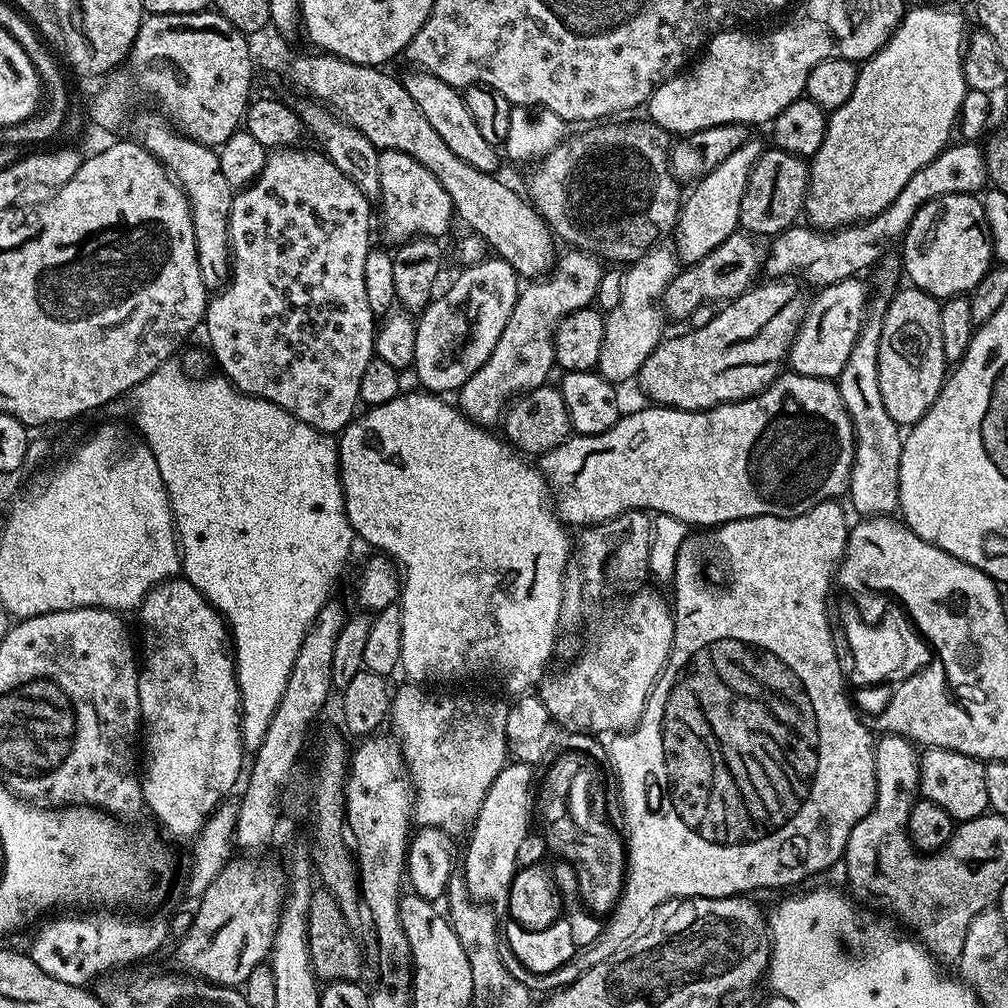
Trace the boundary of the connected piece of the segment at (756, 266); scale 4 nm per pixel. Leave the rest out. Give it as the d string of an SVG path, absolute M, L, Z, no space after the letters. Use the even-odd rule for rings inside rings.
M737 230L726 238L721 245L710 250L696 264L689 264L683 270L677 271L670 286L666 286L662 297L662 311L665 317L687 321L698 310L698 306L738 299L743 292L753 287L756 275L761 275L766 259L766 248L757 237ZM753 279L753 280L752 280ZM720 300L720 301L719 301Z

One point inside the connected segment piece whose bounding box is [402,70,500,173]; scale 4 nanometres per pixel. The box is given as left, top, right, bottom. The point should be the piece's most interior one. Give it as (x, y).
(444, 107)

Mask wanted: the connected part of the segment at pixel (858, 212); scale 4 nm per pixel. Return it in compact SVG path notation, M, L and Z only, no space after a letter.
M909 7L904 13L903 20L883 48L877 50L875 54L859 65L860 73L858 74L858 82L854 82L854 94L850 94L850 98L846 98L843 106L835 109L828 116L828 129L822 138L822 146L818 146L818 150L810 157L808 193L806 194L803 215L806 220L808 216L807 223L811 227L817 230L835 230L874 218L874 214L886 210L886 206L890 206L890 202L894 202L894 198L898 198L898 194L902 194L906 182L910 182L910 178L914 178L914 174L918 174L918 170L922 170L922 166L926 166L926 162L934 162L934 158L938 158L938 154L949 147L950 141L953 139L953 137L951 138L952 132L954 136L954 129L957 127L960 118L963 96L969 92L968 84L964 81L965 43L966 27L964 28L964 20L958 13L951 12L948 8Z

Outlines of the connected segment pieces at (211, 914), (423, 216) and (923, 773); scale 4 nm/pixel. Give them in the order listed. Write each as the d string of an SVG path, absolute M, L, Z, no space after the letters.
M230 859L198 896L200 905L192 912L192 925L178 940L179 967L210 984L239 989L250 978L250 970L269 959L285 895L285 869L283 872L276 864L259 864L256 860Z
M381 151L378 158L378 178L380 179L380 199L378 216L384 219L384 236L399 246L413 236L443 237L443 232L454 221L454 209L450 194L438 182L422 162L410 154Z
M925 747L919 753L920 790L925 800L942 806L953 822L976 820L989 811L986 798L985 761L962 754L958 750Z

